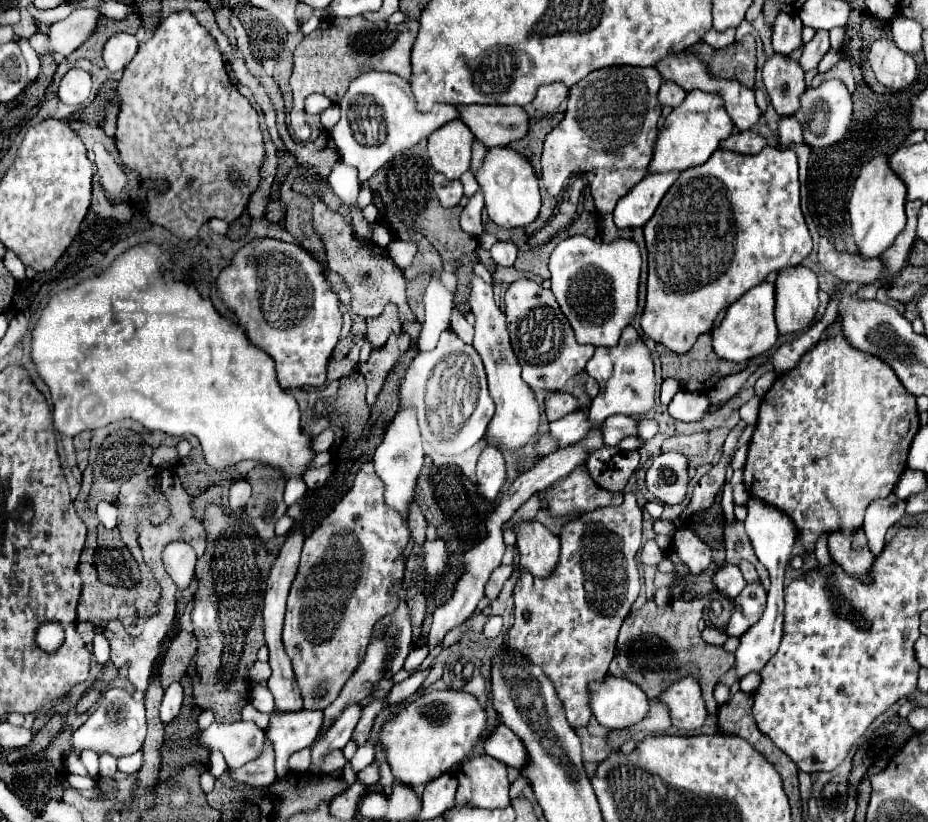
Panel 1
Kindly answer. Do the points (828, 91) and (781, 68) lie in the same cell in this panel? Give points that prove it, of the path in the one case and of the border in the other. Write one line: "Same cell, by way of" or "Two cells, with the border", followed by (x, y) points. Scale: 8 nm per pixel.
Two cells, with the border (795, 115), (796, 111), (799, 111), (799, 108), (801, 107), (801, 96), (804, 94), (804, 91), (808, 87)

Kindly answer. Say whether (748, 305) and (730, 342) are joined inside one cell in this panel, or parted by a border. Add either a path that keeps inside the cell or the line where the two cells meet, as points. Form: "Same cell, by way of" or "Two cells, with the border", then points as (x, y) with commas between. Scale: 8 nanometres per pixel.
Same cell, by way of (731, 322)

